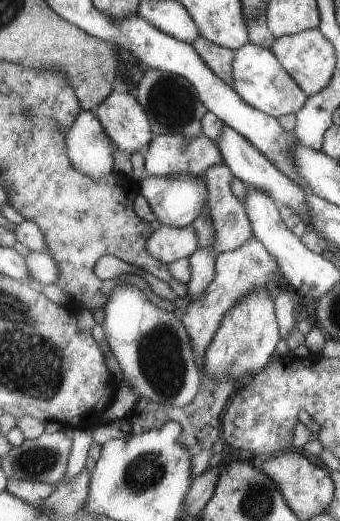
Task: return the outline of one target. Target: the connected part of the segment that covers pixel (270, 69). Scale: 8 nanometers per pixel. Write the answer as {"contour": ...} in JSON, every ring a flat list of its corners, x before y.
{"contour":[[247,44,237,50,233,61,233,79,233,89,241,95,245,103,275,118,280,119,281,115,296,115,305,107,305,103,308,103,307,93,285,70,270,48]]}

